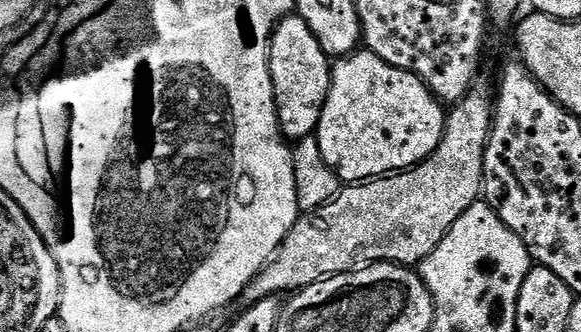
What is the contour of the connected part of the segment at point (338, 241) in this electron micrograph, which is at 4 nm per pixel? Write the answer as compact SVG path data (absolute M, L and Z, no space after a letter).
M481 86L475 87L469 96L459 101L449 109L446 117L446 132L442 136L440 146L436 146L436 150L421 164L415 164L414 167L406 169L405 172L395 172L388 176L375 178L369 182L355 184L353 186L343 187L338 193L338 197L332 202L328 202L324 206L320 206L315 212L307 212L299 215L297 222L294 223L289 235L286 236L281 247L278 248L277 255L274 259L266 264L264 270L259 276L251 282L249 288L244 293L244 300L247 305L254 305L261 300L269 300L271 298L282 298L287 294L300 292L302 289L312 286L318 280L327 280L330 276L339 276L345 272L353 272L356 268L361 268L368 264L400 264L403 266L418 266L423 260L428 258L428 254L432 254L432 250L436 250L436 246L440 246L440 242L444 242L444 234L448 234L448 230L452 230L452 226L456 226L456 218L460 218L460 214L464 214L464 210L468 210L468 206L479 203L480 197L484 192L484 160L486 158L486 148L490 144L490 132L494 129L494 105L496 96L493 91L490 92Z

